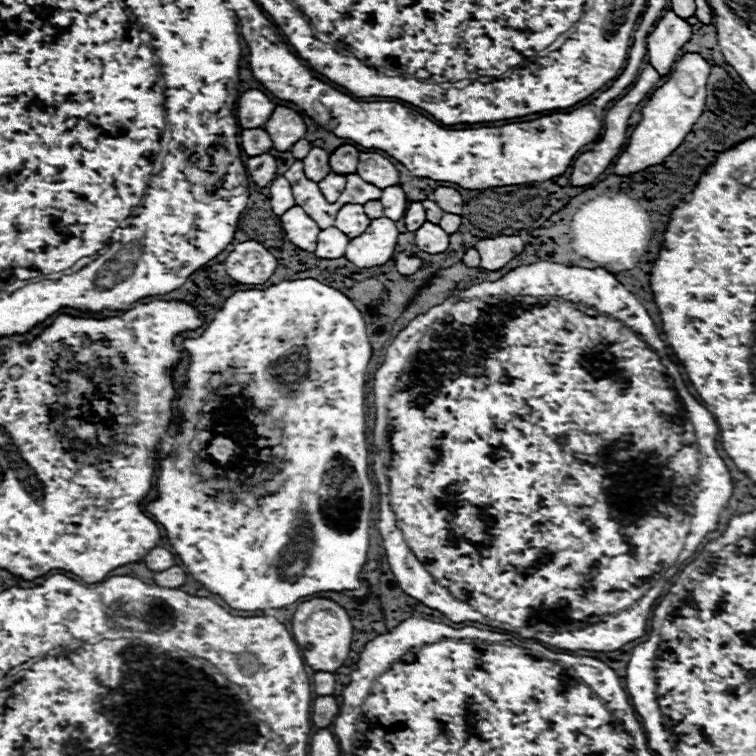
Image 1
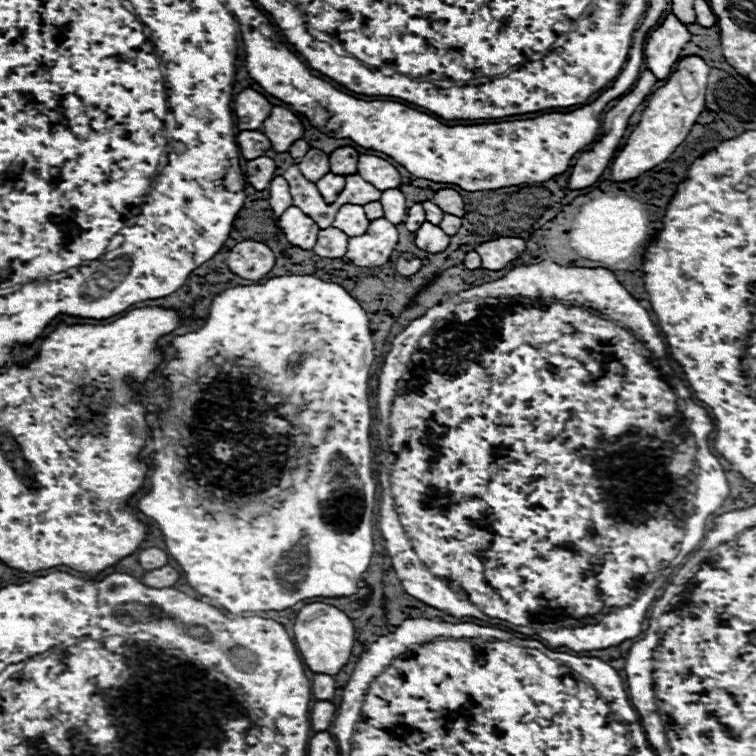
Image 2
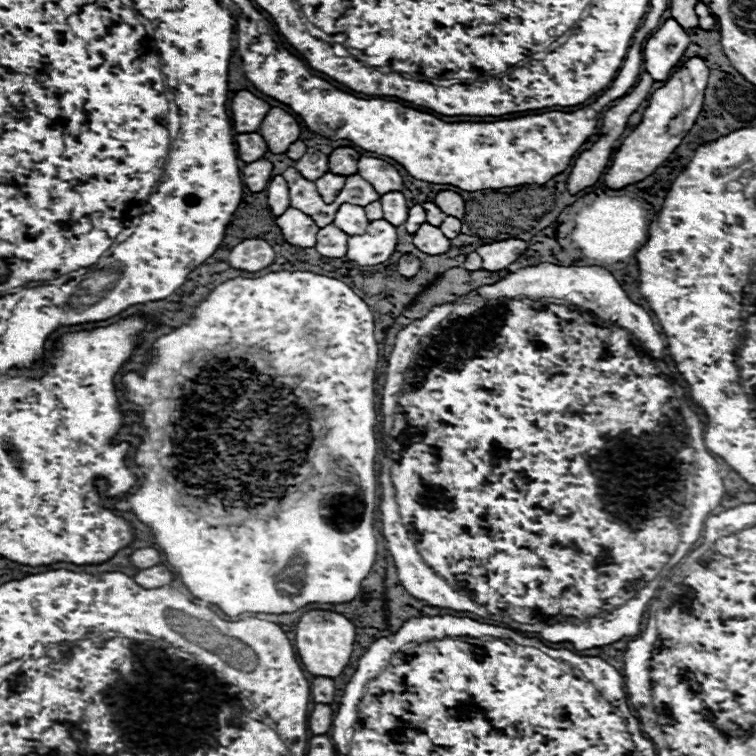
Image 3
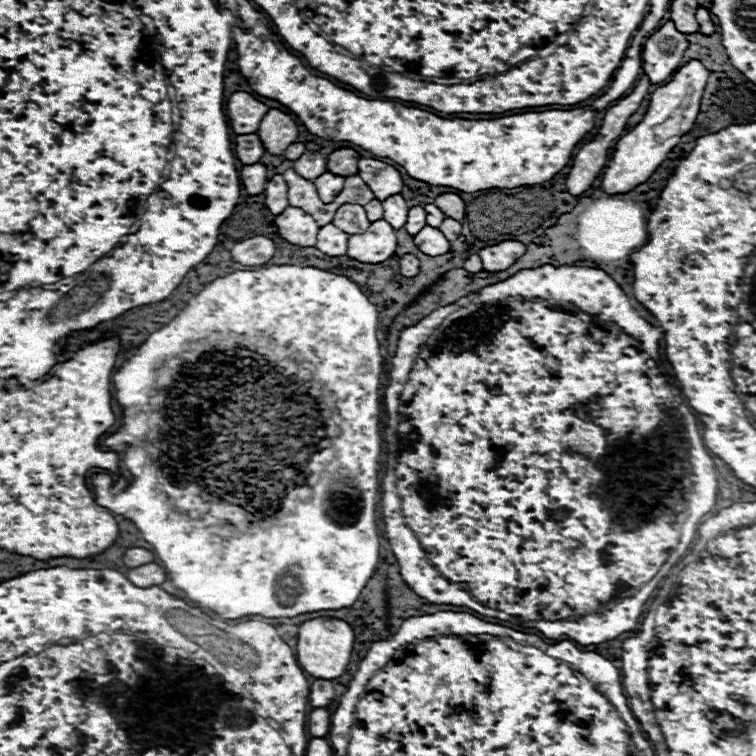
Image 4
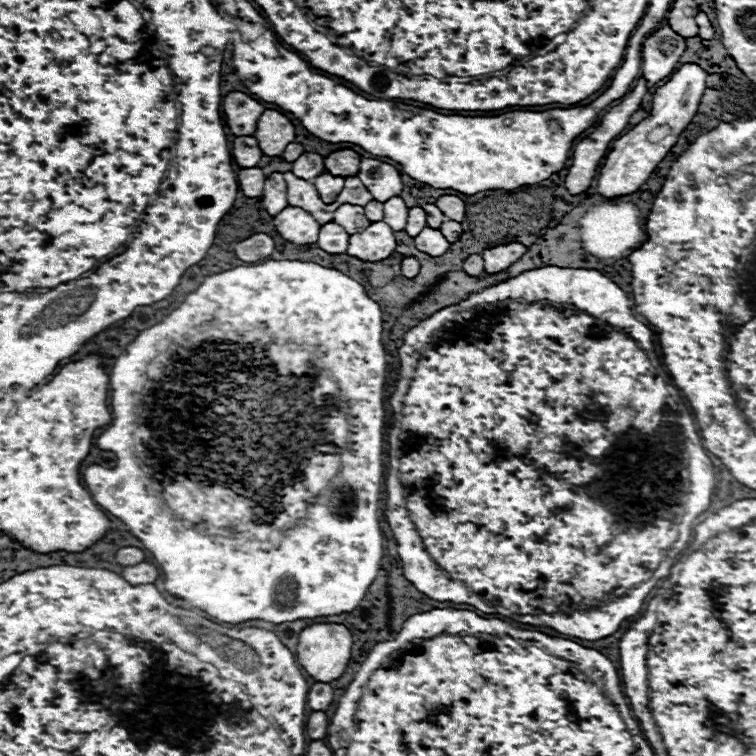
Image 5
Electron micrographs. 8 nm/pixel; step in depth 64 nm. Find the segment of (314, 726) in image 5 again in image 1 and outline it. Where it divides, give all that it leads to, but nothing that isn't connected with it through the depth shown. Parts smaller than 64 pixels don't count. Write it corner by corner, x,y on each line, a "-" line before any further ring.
318,696
312,704
312,722
316,728
330,726
338,714
338,702
334,696

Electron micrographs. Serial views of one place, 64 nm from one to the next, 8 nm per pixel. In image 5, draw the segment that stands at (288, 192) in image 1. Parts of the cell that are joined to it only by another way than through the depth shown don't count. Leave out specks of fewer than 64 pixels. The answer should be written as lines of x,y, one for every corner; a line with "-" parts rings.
274,172
266,178
264,182
264,194
262,194
262,204
264,208
276,216
276,212
282,212
288,206
286,200
286,182
280,172

